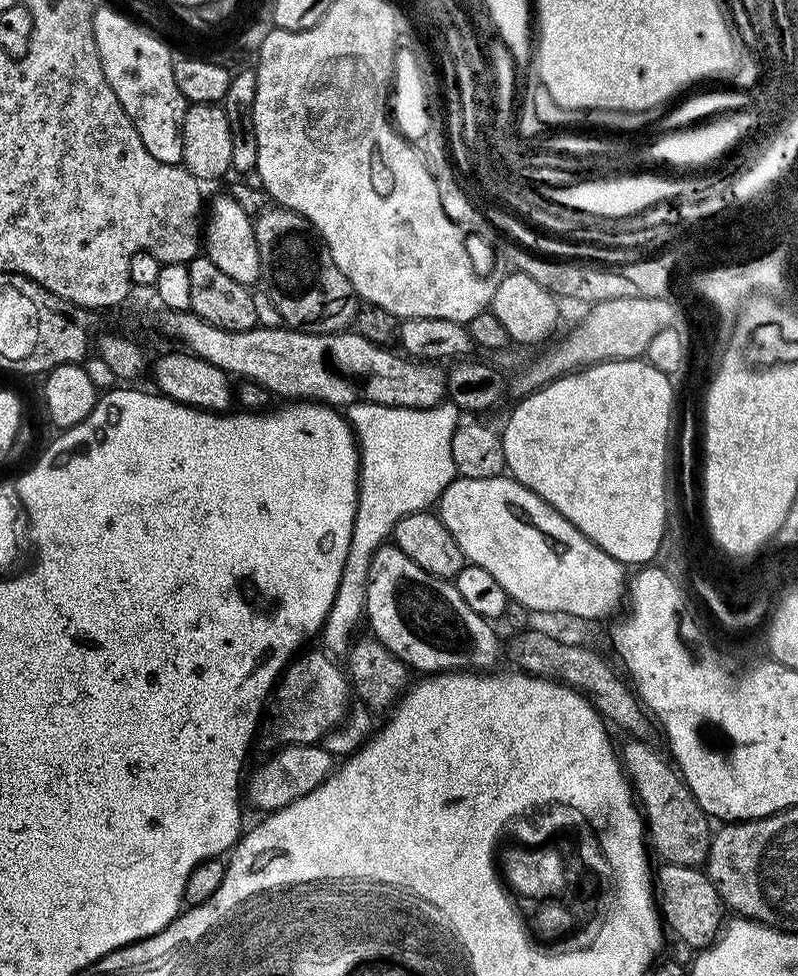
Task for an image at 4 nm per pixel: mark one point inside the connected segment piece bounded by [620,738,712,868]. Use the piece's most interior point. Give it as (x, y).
(678, 830)

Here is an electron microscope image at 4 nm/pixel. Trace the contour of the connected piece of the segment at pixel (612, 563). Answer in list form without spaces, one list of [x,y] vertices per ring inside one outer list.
[[[501,474],[490,478],[460,476],[453,480],[438,501],[440,521],[454,534],[454,542],[462,550],[465,561],[482,566],[494,574],[498,586],[506,590],[509,600],[517,600],[533,613],[565,612],[580,620],[598,620],[616,608],[620,596],[626,592],[625,565],[602,550],[590,538],[583,536],[565,516],[550,507],[538,494],[511,475]]]

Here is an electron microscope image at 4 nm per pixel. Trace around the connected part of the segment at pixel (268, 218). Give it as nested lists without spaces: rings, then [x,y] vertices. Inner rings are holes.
[[[273,206],[267,212],[255,217],[255,231],[258,258],[261,262],[260,280],[268,291],[268,300],[272,308],[281,316],[283,323],[300,332],[342,332],[356,316],[358,297],[354,286],[338,270],[330,250],[320,239],[315,228],[304,217],[289,208]]]

